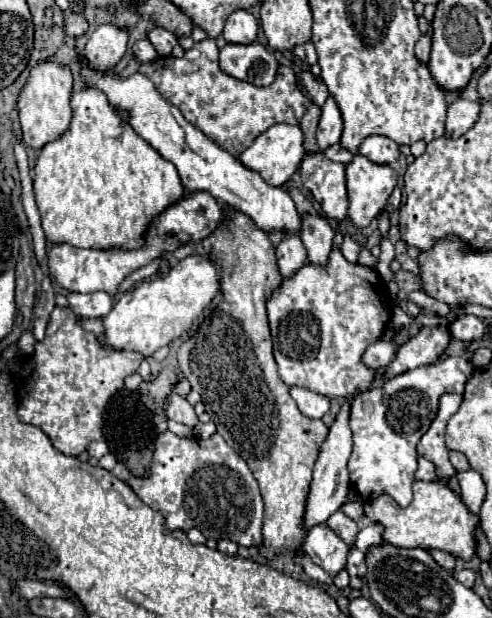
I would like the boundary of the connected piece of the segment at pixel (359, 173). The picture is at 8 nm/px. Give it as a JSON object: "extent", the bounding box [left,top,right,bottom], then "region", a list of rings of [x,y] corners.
{"extent":[346,154,396,228],"region":[[[354,154],[352,162],[346,164],[346,188],[348,188],[348,218],[358,228],[368,226],[382,210],[396,186],[396,172],[386,164],[374,164],[362,154]]]}

